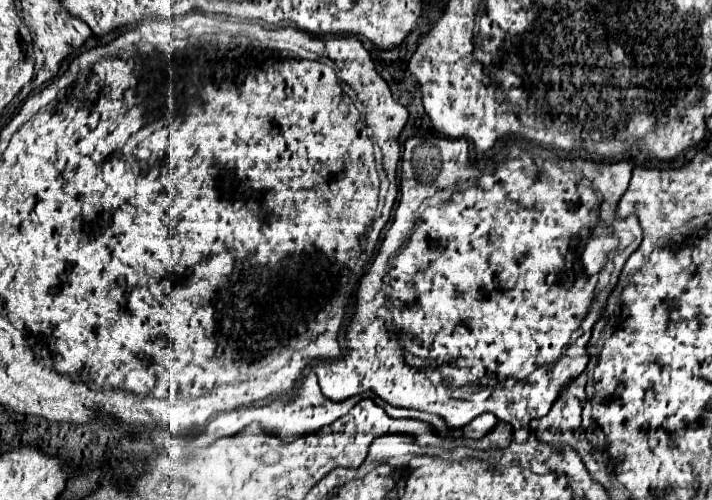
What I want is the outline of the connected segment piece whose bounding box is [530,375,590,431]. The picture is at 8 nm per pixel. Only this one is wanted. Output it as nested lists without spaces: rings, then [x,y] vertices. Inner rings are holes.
[[[582,375],[562,393],[562,397],[552,405],[550,413],[542,419],[530,422],[530,428],[560,429],[560,431],[580,431],[582,429],[582,407],[586,401],[586,379],[590,375]]]

